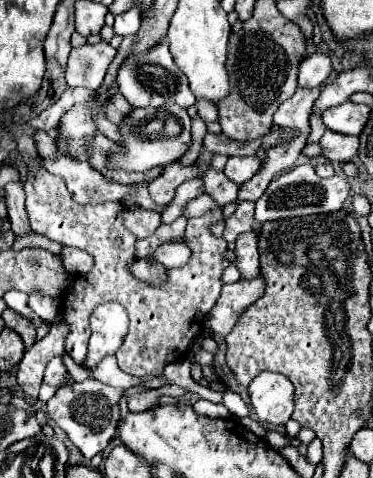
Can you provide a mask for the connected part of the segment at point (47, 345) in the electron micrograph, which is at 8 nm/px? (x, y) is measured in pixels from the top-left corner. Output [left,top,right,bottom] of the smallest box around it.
[16,319,68,397]

